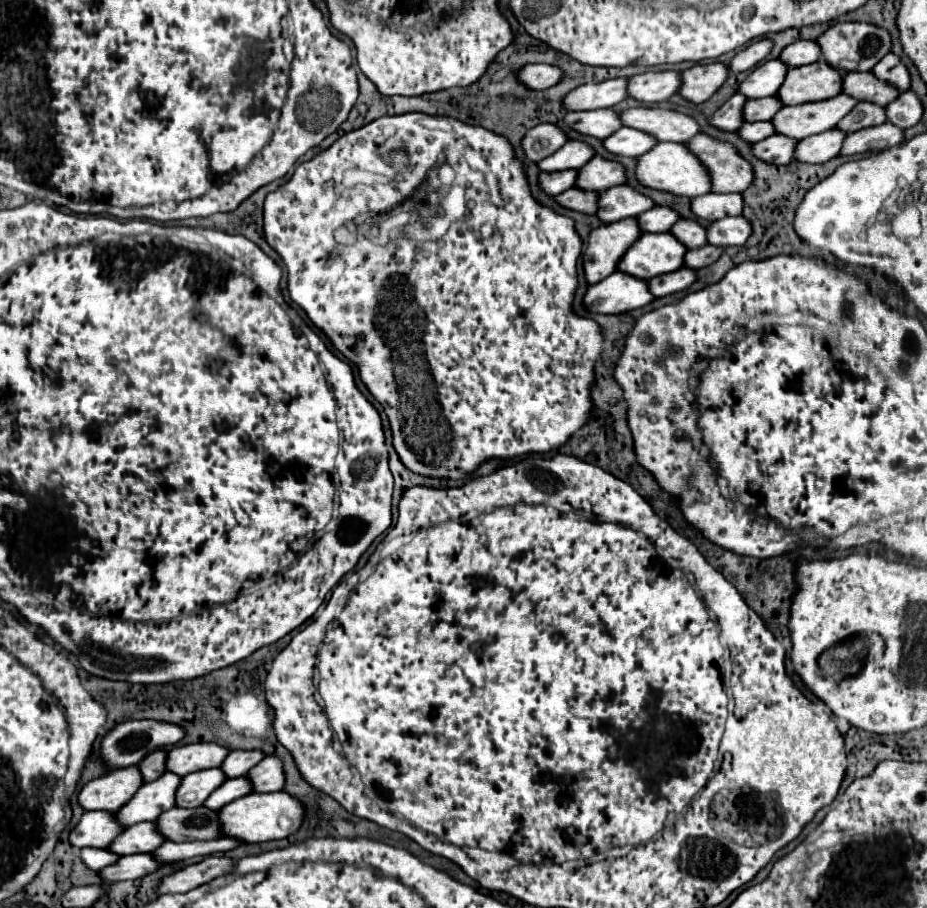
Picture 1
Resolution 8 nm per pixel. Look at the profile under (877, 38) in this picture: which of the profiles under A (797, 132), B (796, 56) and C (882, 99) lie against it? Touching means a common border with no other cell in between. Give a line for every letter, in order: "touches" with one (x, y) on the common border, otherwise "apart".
A: apart
B: touches (818, 47)
C: touches (856, 71)

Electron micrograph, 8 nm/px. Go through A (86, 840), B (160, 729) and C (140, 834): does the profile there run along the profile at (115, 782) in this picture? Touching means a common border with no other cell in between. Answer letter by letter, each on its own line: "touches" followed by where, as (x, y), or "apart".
A: touches (100, 810)
B: touches (122, 768)
C: apart

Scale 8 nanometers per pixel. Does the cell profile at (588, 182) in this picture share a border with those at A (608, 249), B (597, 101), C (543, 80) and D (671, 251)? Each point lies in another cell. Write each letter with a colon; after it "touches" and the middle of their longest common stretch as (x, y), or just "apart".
A: apart
B: apart
C: apart
D: apart

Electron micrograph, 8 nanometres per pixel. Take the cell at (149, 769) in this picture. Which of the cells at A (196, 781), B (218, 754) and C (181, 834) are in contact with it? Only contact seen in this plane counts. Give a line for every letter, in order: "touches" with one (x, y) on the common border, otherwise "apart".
A: apart
B: touches (164, 762)
C: apart

